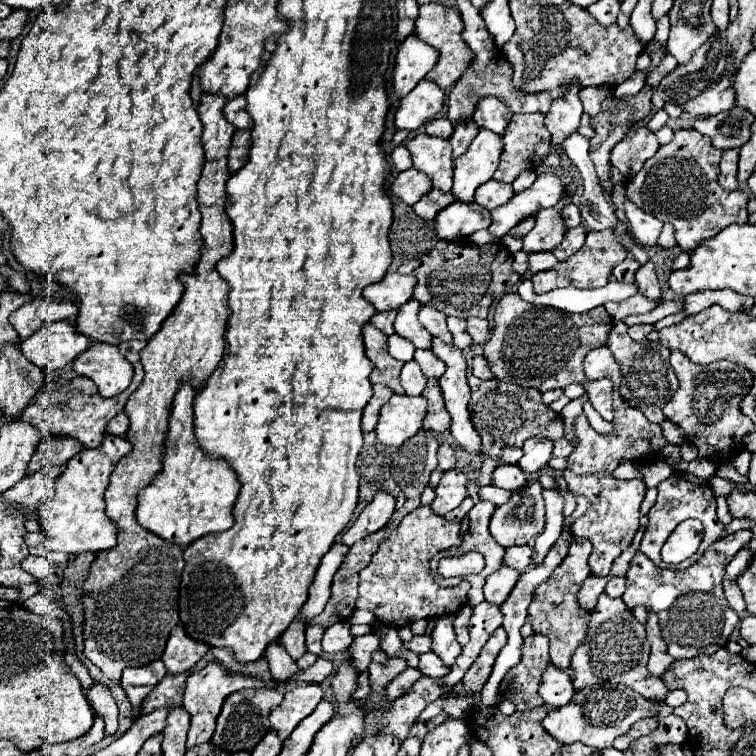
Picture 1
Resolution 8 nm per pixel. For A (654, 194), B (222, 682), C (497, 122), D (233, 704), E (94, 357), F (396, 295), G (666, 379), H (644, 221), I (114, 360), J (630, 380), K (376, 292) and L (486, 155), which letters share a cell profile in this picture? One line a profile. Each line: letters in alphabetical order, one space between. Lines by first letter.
A
B
C
D
E I
F K
G J
H
L

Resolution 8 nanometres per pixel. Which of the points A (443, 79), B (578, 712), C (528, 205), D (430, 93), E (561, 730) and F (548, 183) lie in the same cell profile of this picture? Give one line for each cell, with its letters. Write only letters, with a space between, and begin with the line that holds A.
A
B E
C F
D

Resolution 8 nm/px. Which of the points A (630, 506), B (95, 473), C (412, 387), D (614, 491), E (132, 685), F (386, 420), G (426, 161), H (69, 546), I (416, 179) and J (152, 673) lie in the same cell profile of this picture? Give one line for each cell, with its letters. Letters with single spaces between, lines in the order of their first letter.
A D
B H
C
E J
F
G
I

